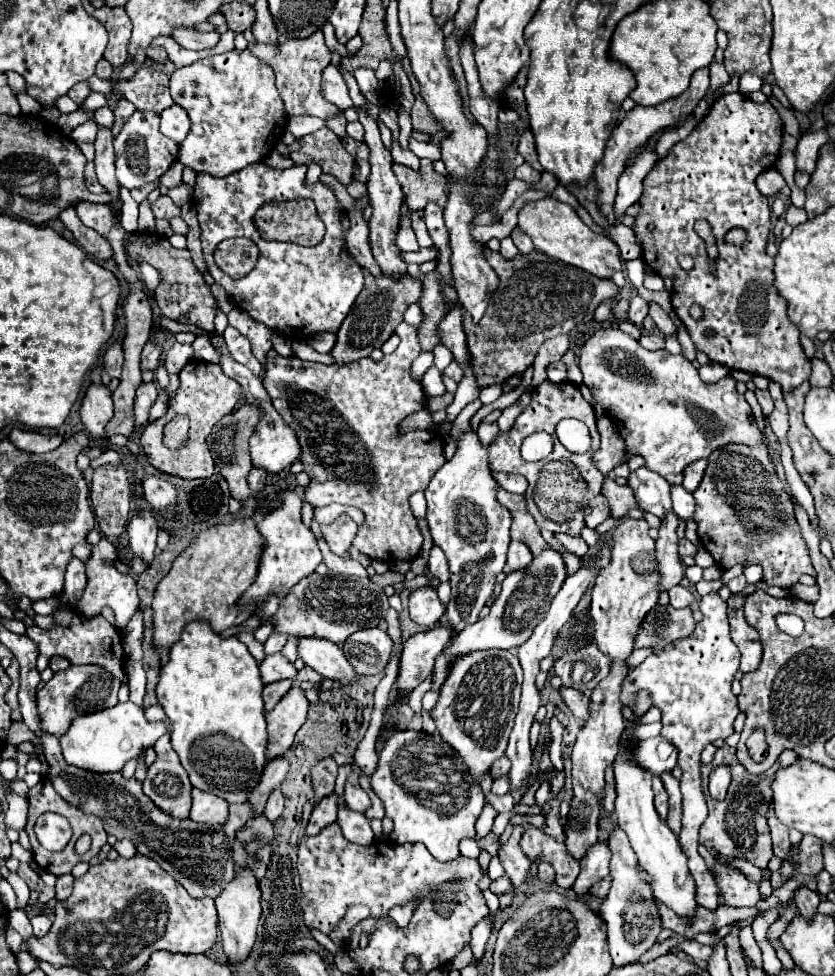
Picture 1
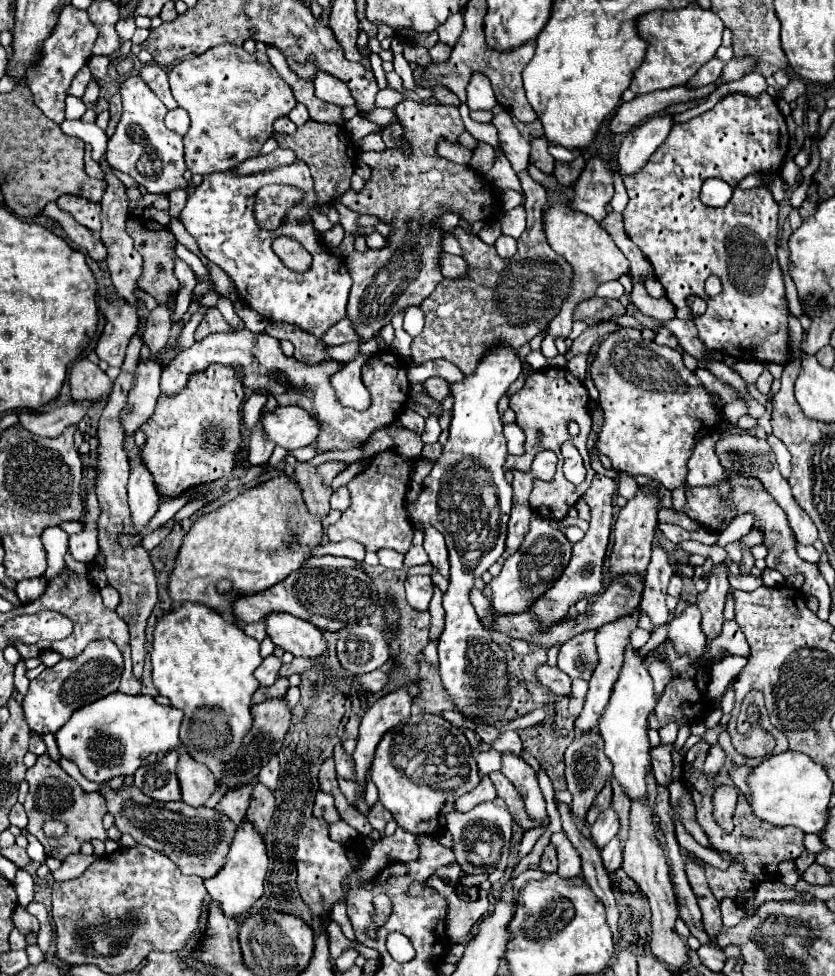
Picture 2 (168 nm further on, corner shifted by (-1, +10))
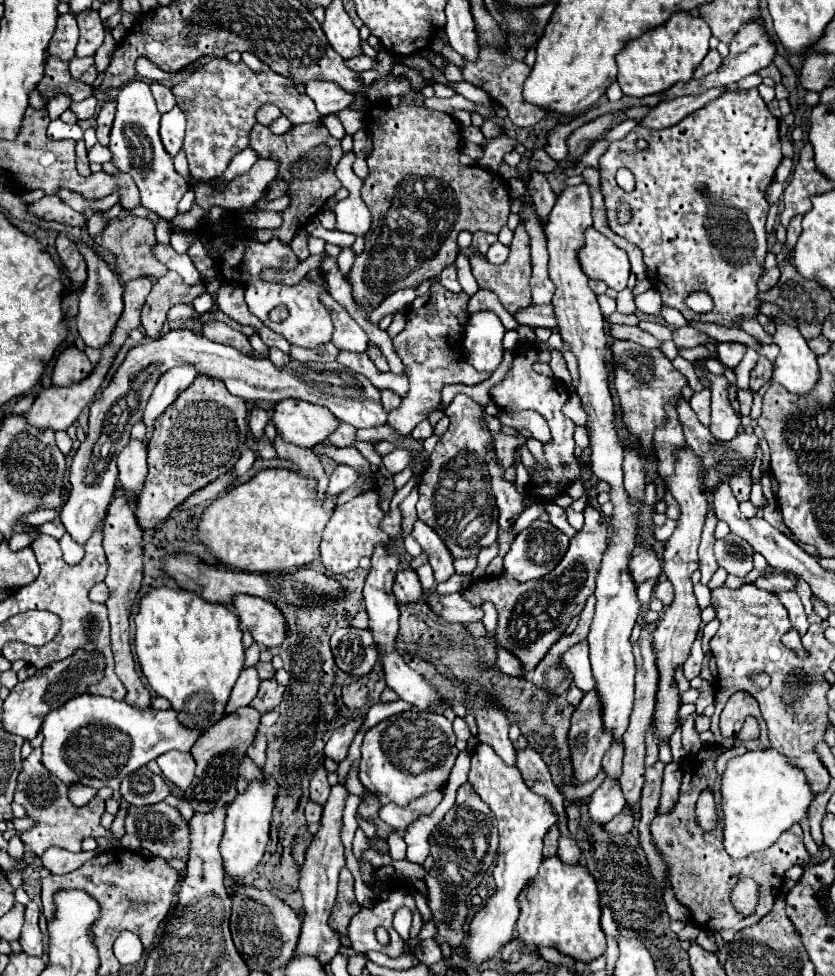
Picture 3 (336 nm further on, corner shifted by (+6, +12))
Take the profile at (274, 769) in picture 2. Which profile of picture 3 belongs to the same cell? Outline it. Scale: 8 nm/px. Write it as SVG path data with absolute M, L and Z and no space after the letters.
M258 732L256 734L256 740L254 740L254 744L248 748L248 758L260 768L260 770L264 770L264 764L266 764L266 736L262 734L262 732Z

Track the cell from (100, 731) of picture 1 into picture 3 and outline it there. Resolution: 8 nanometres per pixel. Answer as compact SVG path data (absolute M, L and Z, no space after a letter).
M80 694L68 700L62 708L52 710L42 724L42 734L42 762L54 776L64 784L80 782L92 788L108 786L114 794L118 794L124 776L168 750L188 752L200 736L200 732L184 728L172 708L138 708L126 700L94 694Z

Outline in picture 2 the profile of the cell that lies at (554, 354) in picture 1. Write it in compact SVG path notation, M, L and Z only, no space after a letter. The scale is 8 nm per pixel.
M555 204L553 208L549 208L549 212L545 212L545 234L547 234L549 246L571 264L571 268L573 268L573 282L575 282L573 286L569 286L569 296L563 302L559 314L551 320L549 334L543 340L543 344L541 344L543 356L553 358L553 356L559 354L557 348L555 348L555 342L553 342L555 336L567 338L569 332L571 332L573 308L579 302L583 302L587 298L593 298L595 296L595 288L599 284L609 282L609 280L619 280L621 276L629 274L629 260L615 246L611 236L591 216L581 214L581 212L573 212L567 204Z

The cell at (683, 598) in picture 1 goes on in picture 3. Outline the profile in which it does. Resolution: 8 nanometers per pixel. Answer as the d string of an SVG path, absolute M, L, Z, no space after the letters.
M668 580L658 582L658 586L656 586L656 590L654 590L654 596L656 596L658 600L662 600L662 604L664 604L664 606L668 606L668 604L672 602L672 598L674 598L672 584L670 584Z

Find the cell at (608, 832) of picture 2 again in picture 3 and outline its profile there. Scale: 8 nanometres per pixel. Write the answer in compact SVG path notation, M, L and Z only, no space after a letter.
M604 780L588 802L588 812L592 822L604 826L614 816L618 816L620 810L624 810L624 796L620 792L620 784L618 782L612 784L612 780Z

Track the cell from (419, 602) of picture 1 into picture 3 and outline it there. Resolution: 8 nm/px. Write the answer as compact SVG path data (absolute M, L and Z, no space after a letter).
M400 570L394 580L394 596L400 604L412 604L418 602L424 596L424 590L420 586L418 574L414 570Z

